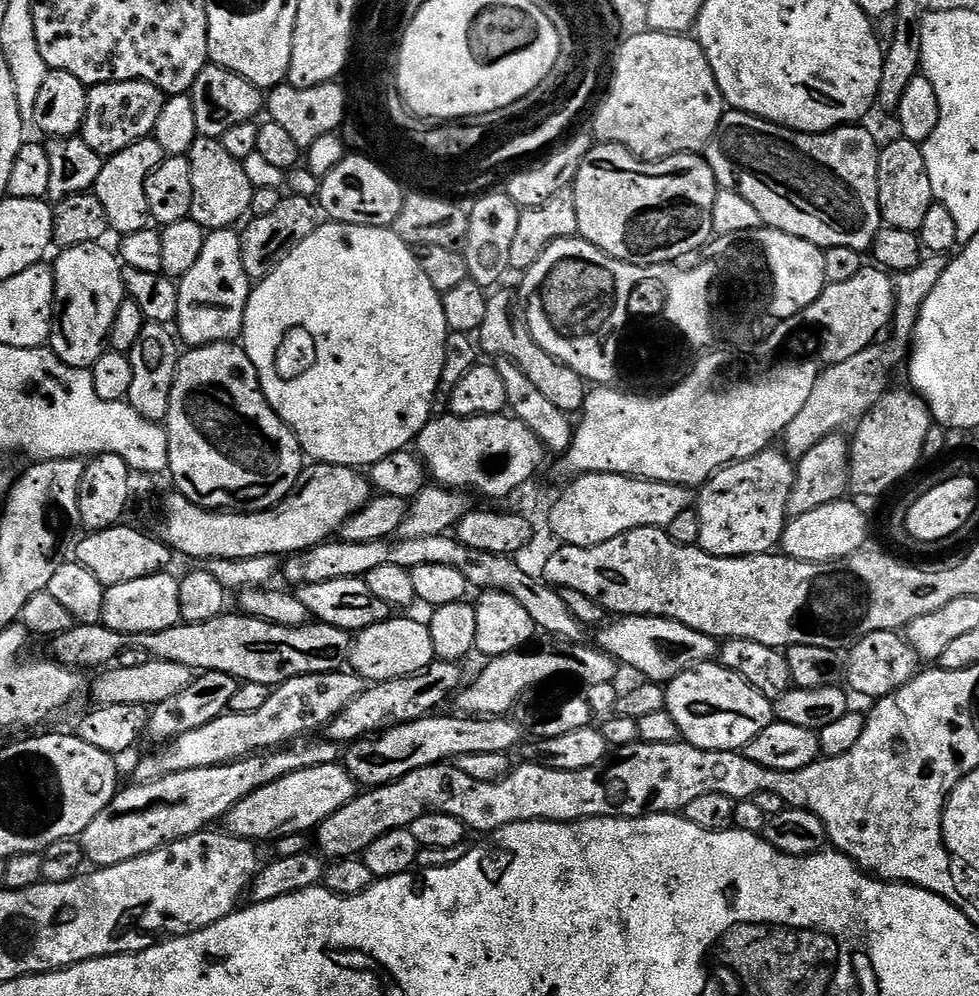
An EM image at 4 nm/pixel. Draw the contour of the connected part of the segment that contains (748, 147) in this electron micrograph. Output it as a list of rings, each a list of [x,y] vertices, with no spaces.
[[[728,110],[725,111],[724,117],[718,122],[718,130],[708,141],[706,159],[710,170],[714,170],[717,185],[729,192],[742,194],[742,198],[746,198],[746,202],[750,202],[750,206],[754,206],[754,210],[758,210],[761,225],[777,228],[786,234],[794,234],[798,238],[802,238],[811,244],[817,244],[825,250],[834,246],[846,246],[850,250],[864,254],[871,249],[874,238],[880,233],[882,227],[880,199],[878,198],[878,162],[880,161],[880,153],[875,138],[866,129],[860,127],[864,126],[841,126],[823,134],[796,132],[792,128],[783,128],[781,124],[771,124],[769,120],[763,120],[745,112]]]

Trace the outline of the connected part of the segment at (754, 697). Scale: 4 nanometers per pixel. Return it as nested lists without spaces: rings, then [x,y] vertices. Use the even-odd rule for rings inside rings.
[[[718,662],[697,664],[695,668],[688,668],[678,674],[678,678],[671,680],[666,685],[666,711],[687,743],[711,752],[740,752],[747,749],[751,740],[758,738],[766,726],[774,723],[773,701],[767,700],[758,689],[750,686],[750,682],[723,668]]]

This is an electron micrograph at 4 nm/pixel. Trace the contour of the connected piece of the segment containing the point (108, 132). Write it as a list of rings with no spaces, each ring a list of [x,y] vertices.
[[[141,80],[114,82],[113,84],[93,84],[88,88],[86,118],[79,130],[80,139],[102,157],[118,154],[126,146],[152,136],[154,126],[158,126],[158,114],[166,97],[158,86]]]

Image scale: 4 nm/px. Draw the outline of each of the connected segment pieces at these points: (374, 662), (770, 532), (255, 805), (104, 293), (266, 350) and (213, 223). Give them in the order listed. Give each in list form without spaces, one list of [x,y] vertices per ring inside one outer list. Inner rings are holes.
[[[389,618],[381,624],[355,633],[350,657],[351,671],[365,682],[397,680],[403,676],[412,676],[429,668],[436,660],[434,642],[430,642],[430,630],[427,623],[416,620],[396,620]]]
[[[765,450],[745,460],[727,464],[714,473],[699,489],[700,497],[695,497],[694,510],[700,516],[699,547],[711,556],[762,556],[773,551],[772,548],[784,538],[784,526],[789,519],[788,502],[794,484],[796,470],[793,461],[783,451]]]
[[[343,763],[298,770],[239,800],[227,814],[226,828],[231,835],[253,842],[268,842],[277,836],[295,832],[308,834],[319,828],[322,821],[330,818],[330,814],[342,810],[342,806],[346,806],[356,795],[356,779],[349,774]]]
[[[103,243],[83,244],[59,253],[56,274],[56,305],[52,311],[51,351],[71,368],[91,368],[106,350],[114,314],[126,298],[124,268],[117,253]]]
[[[324,222],[315,228],[264,280],[259,281],[249,291],[248,305],[244,315],[242,347],[245,354],[254,362],[260,379],[260,389],[268,400],[268,405],[280,415],[285,424],[298,438],[305,457],[321,464],[337,464],[347,468],[364,470],[378,458],[386,454],[405,451],[420,435],[428,421],[433,419],[433,404],[442,378],[443,364],[446,362],[446,346],[449,336],[446,314],[442,310],[441,293],[430,286],[430,278],[422,274],[420,257],[413,245],[407,244],[392,228],[371,228],[370,226],[350,226]]]
[[[197,135],[187,157],[194,186],[194,198],[190,202],[191,220],[198,222],[198,226],[202,226],[208,232],[236,228],[251,213],[252,199],[256,193],[256,189],[246,176],[241,160],[231,156],[219,138],[202,135]]]

